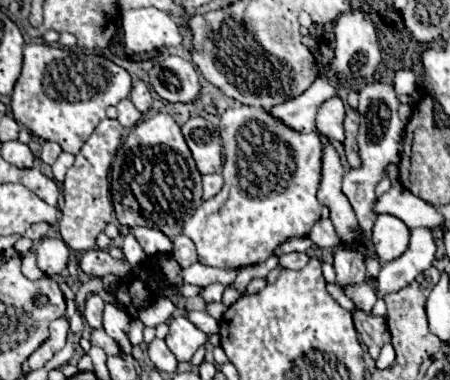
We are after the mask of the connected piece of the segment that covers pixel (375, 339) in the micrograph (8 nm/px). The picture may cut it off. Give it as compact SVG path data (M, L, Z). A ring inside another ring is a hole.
M354 306L352 320L354 320L354 326L356 326L362 342L368 348L368 354L372 358L378 358L382 346L392 340L390 330L388 330L388 318L374 316L370 310L362 310L360 306Z

